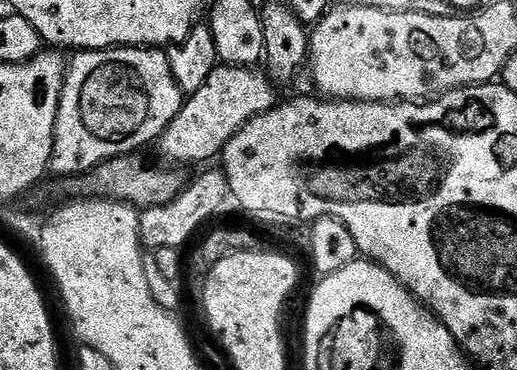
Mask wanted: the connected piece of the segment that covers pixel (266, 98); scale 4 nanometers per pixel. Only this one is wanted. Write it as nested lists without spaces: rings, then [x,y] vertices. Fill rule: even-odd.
[[[218,64],[210,72],[210,80],[198,88],[198,92],[187,95],[178,116],[170,120],[158,139],[161,159],[172,164],[185,162],[196,166],[199,162],[219,159],[226,144],[250,120],[270,112],[278,104],[277,87],[263,69],[251,66],[226,66]]]

